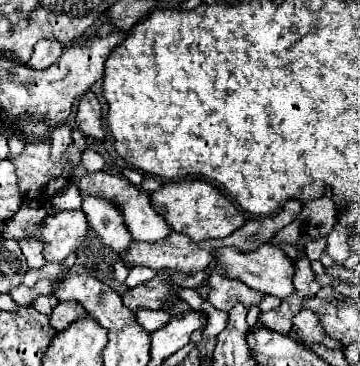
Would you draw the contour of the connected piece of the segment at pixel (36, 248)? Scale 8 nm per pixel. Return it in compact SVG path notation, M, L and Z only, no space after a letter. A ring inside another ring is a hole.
M24 238L24 240L18 240L18 244L20 244L20 250L22 250L30 268L42 268L46 264L46 260L42 256L42 242L40 240Z

